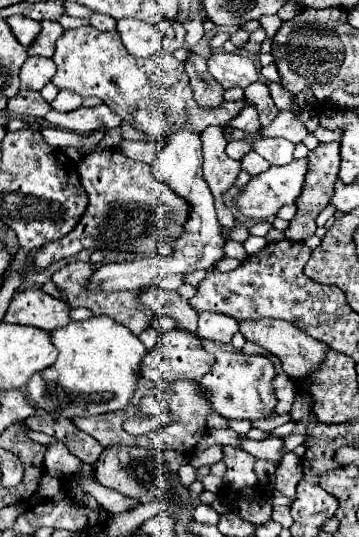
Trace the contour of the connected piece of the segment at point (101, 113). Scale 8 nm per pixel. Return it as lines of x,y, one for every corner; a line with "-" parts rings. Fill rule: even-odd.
96,105
96,107
78,107
70,113
58,113
50,109
50,113
44,117
50,125
56,125
66,131
74,131
78,135
94,133
100,129
116,129
120,127
122,119
108,109
108,105

